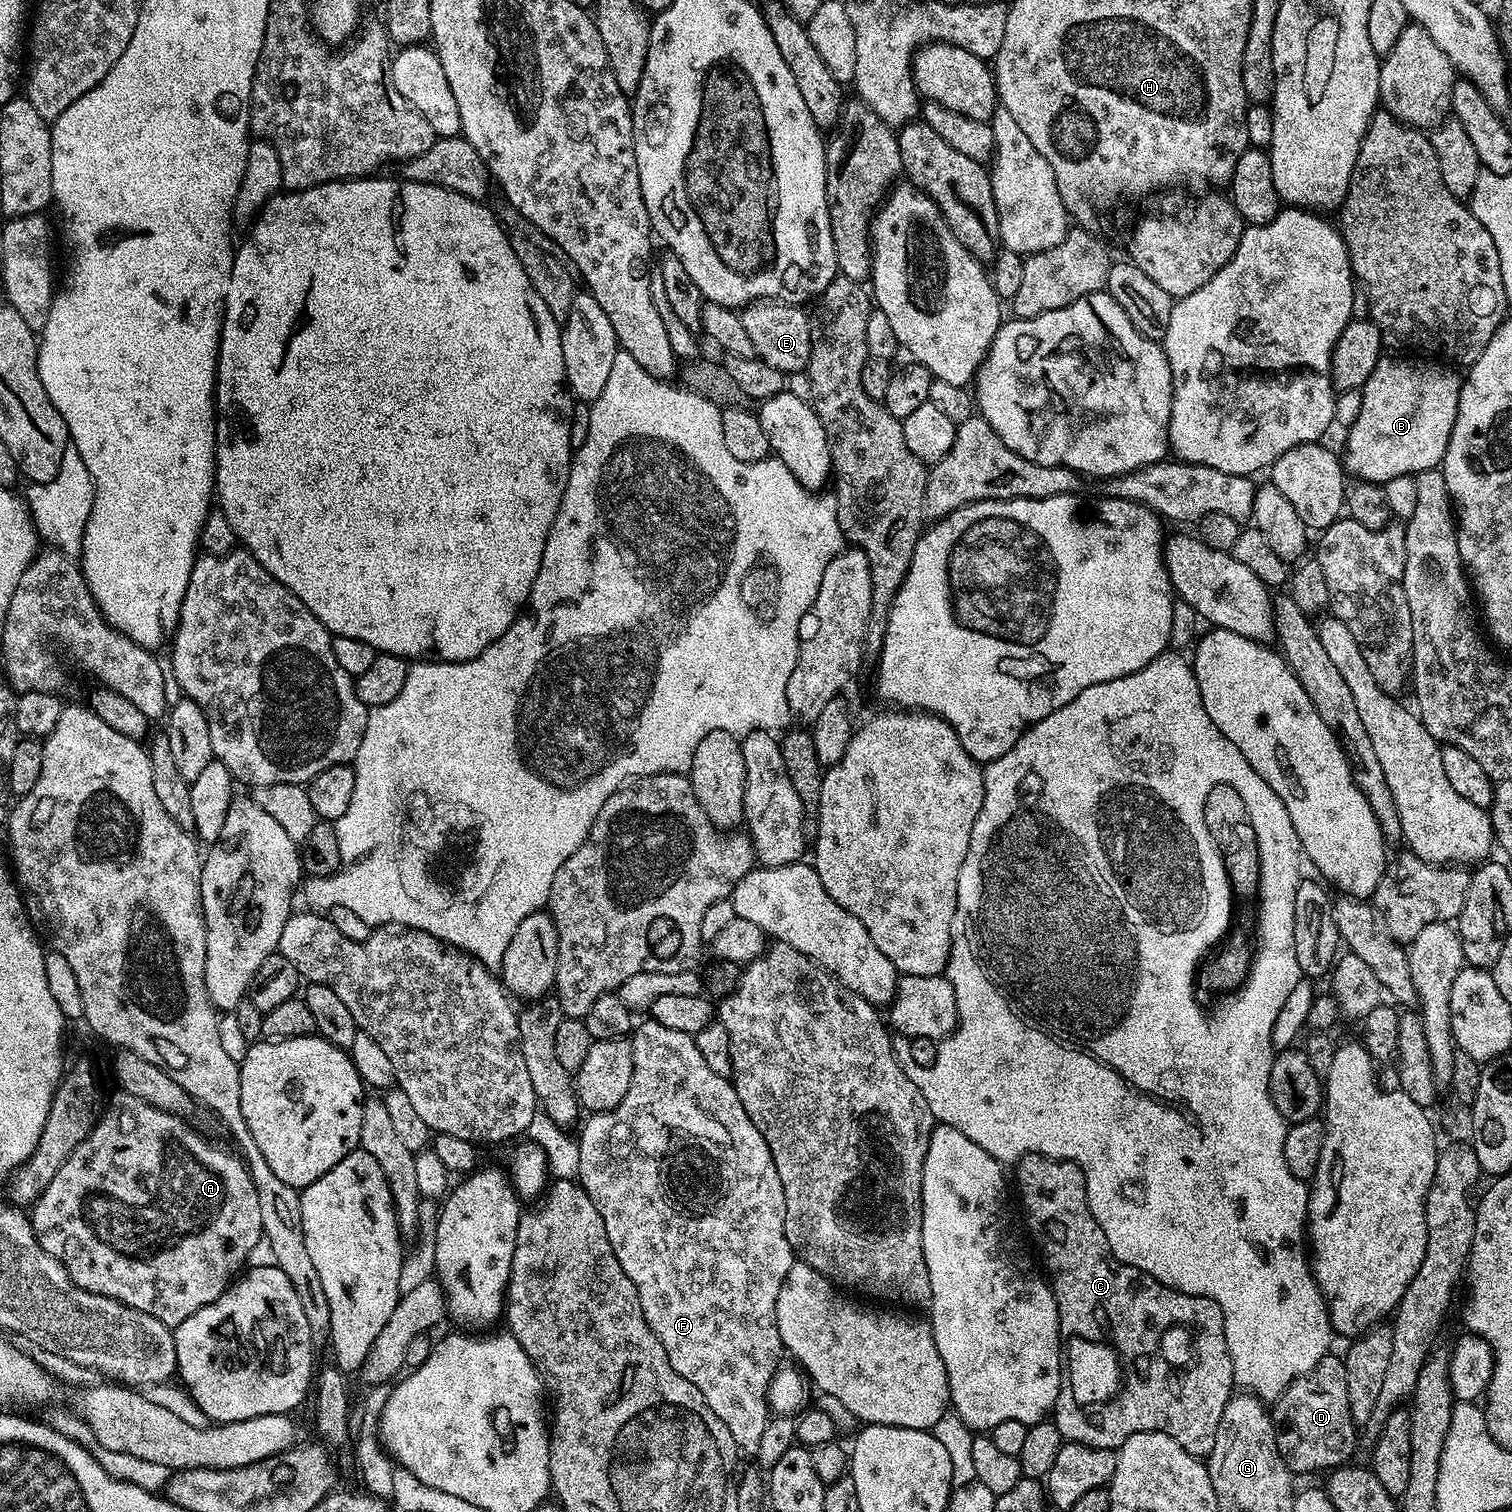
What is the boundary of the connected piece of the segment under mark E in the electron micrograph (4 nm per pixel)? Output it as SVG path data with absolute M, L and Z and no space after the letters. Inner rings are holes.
M753 300L739 309L743 329L750 334L756 347L756 356L785 374L803 373L810 362L810 326L812 321L807 311L798 304L785 304L782 300Z

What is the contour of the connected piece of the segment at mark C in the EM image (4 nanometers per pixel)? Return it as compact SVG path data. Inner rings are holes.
M1029 1154L1020 1157L1015 1168L1016 1188L1020 1191L1020 1204L1024 1207L1025 1218L1028 1219L1028 1228L1032 1231L1032 1236L1036 1239L1036 1244L1040 1247L1041 1254L1044 1255L1045 1265L1043 1264L1043 1267L1046 1269L1046 1272L1046 1267L1048 1267L1049 1273L1047 1272L1047 1275L1050 1277L1052 1292L1056 1296L1061 1333L1068 1338L1081 1336L1087 1340L1107 1342L1111 1347L1116 1349L1121 1361L1126 1365L1126 1375L1123 1377L1122 1387L1116 1393L1114 1398L1101 1403L1099 1407L1095 1409L1097 1412L1092 1412L1089 1416L1082 1417L1081 1420L1057 1419L1055 1421L1056 1428L1064 1436L1065 1441L1073 1444L1094 1446L1095 1448L1111 1448L1113 1450L1120 1449L1120 1447L1126 1442L1126 1438L1130 1438L1134 1434L1142 1434L1143 1432L1161 1432L1170 1438L1174 1438L1174 1442L1178 1442L1178 1446L1182 1446L1182 1450L1186 1450L1191 1456L1206 1458L1214 1450L1214 1438L1218 1434L1218 1422L1222 1422L1222 1414L1226 1410L1228 1400L1234 1394L1232 1359L1230 1358L1230 1350L1228 1349L1228 1343L1226 1342L1226 1334L1224 1333L1222 1310L1213 1300L1208 1300L1204 1296L1191 1296L1185 1292L1174 1290L1170 1286L1158 1282L1150 1274L1146 1274L1142 1270L1138 1270L1129 1264L1122 1263L1122 1261L1112 1253L1110 1250L1110 1242L1106 1242L1106 1234L1102 1234L1100 1221L1097 1217L1092 1215L1092 1211L1088 1205L1084 1172L1074 1163L1074 1161L1055 1160L1049 1156ZM1140 1352L1148 1352L1148 1360L1136 1360L1136 1356L1140 1356Z

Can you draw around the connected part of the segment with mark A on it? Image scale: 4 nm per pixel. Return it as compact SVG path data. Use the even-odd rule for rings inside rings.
M125 1095L123 1099L124 1104L114 1105L105 1116L103 1114L97 1119L91 1134L70 1154L53 1181L46 1186L45 1192L31 1205L31 1224L42 1250L64 1264L68 1277L79 1288L99 1296L109 1296L111 1300L122 1302L142 1314L150 1314L160 1324L175 1330L182 1322L186 1322L186 1318L190 1318L190 1314L217 1300L228 1289L229 1284L233 1283L237 1273L249 1263L248 1255L259 1244L261 1247L264 1234L262 1206L258 1206L258 1190L254 1190L254 1182L239 1155L231 1156L230 1153L215 1148L202 1133L195 1132L188 1125L189 1121L185 1117L163 1112L161 1108L150 1106L133 1096Z

